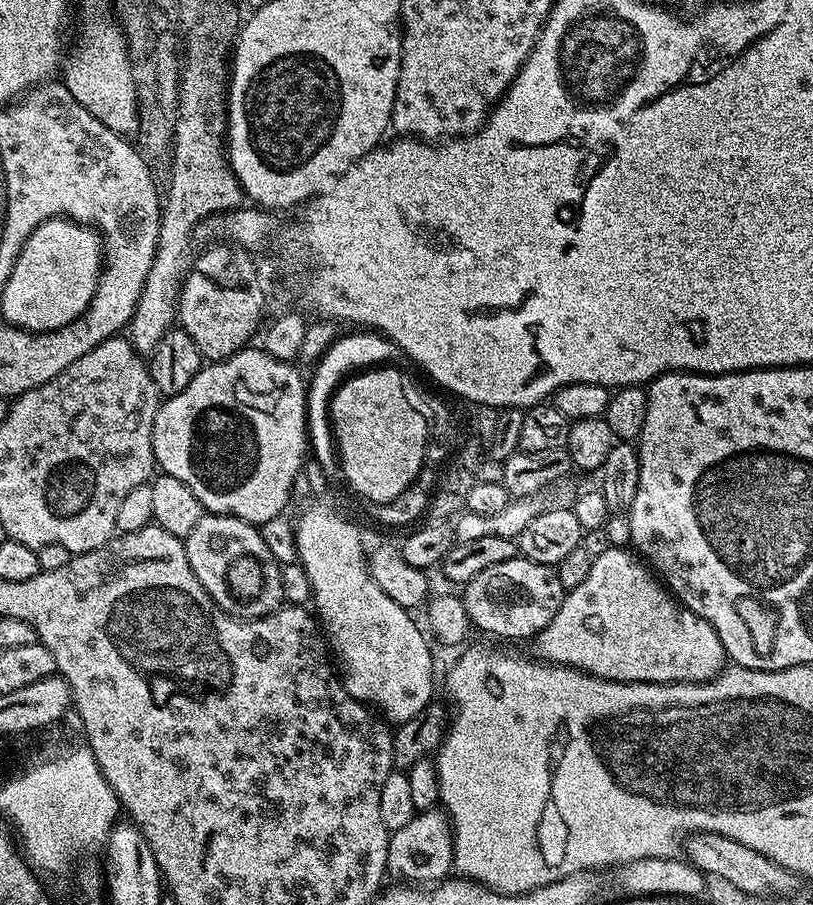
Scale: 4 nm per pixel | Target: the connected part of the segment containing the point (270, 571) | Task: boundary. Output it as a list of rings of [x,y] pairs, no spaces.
[[[205,514],[184,540],[184,549],[186,558],[190,558],[190,570],[194,570],[206,594],[222,611],[242,620],[257,620],[281,607],[282,566],[270,554],[270,546],[266,546],[257,525],[247,524],[237,516]]]

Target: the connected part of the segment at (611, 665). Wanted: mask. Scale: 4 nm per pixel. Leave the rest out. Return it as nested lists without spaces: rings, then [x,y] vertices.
[[[610,547],[593,559],[590,574],[579,586],[567,589],[558,614],[534,637],[535,644],[535,655],[541,661],[564,664],[623,684],[701,684],[719,676],[726,667],[724,647],[714,626],[684,607],[653,575],[649,565],[628,548]]]

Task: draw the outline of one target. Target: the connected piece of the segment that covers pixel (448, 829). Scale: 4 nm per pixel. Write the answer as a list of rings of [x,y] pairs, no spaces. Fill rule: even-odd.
[[[432,807],[428,811],[417,811],[415,816],[402,829],[391,833],[388,838],[388,872],[396,875],[400,882],[407,882],[412,886],[435,886],[453,871],[452,855],[452,823],[448,821],[447,812],[439,807]]]

